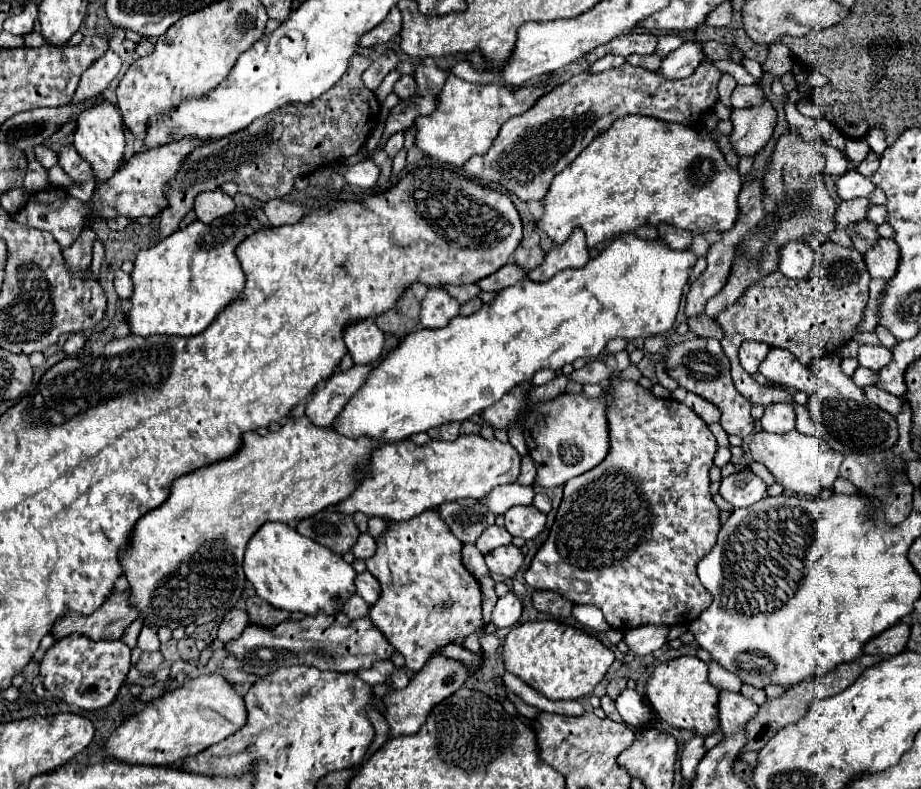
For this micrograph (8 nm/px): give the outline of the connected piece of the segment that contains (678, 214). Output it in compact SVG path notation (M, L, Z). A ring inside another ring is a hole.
M629 115L617 119L597 141L581 151L581 155L561 171L553 181L543 201L543 215L535 225L555 243L565 243L575 227L583 229L587 237L587 249L595 249L601 241L631 233L643 225L669 223L679 229L687 229L693 235L707 231L727 231L737 221L737 195L741 191L741 177L731 169L709 135L709 131L681 127L679 123L661 123L643 115Z

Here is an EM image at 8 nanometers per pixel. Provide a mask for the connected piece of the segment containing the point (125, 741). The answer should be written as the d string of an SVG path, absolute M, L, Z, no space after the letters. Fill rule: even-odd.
M219 673L201 675L185 681L171 693L161 695L157 701L149 701L147 707L129 717L109 737L107 755L125 763L139 765L173 765L183 757L197 755L207 747L237 733L247 723L247 707L235 687Z

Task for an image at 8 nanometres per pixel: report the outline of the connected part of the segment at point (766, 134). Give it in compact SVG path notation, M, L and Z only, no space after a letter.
M765 98L761 107L751 107L731 111L731 149L737 157L757 155L773 135L777 113Z

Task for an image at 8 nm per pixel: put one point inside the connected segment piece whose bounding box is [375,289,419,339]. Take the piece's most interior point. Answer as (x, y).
(403, 320)

